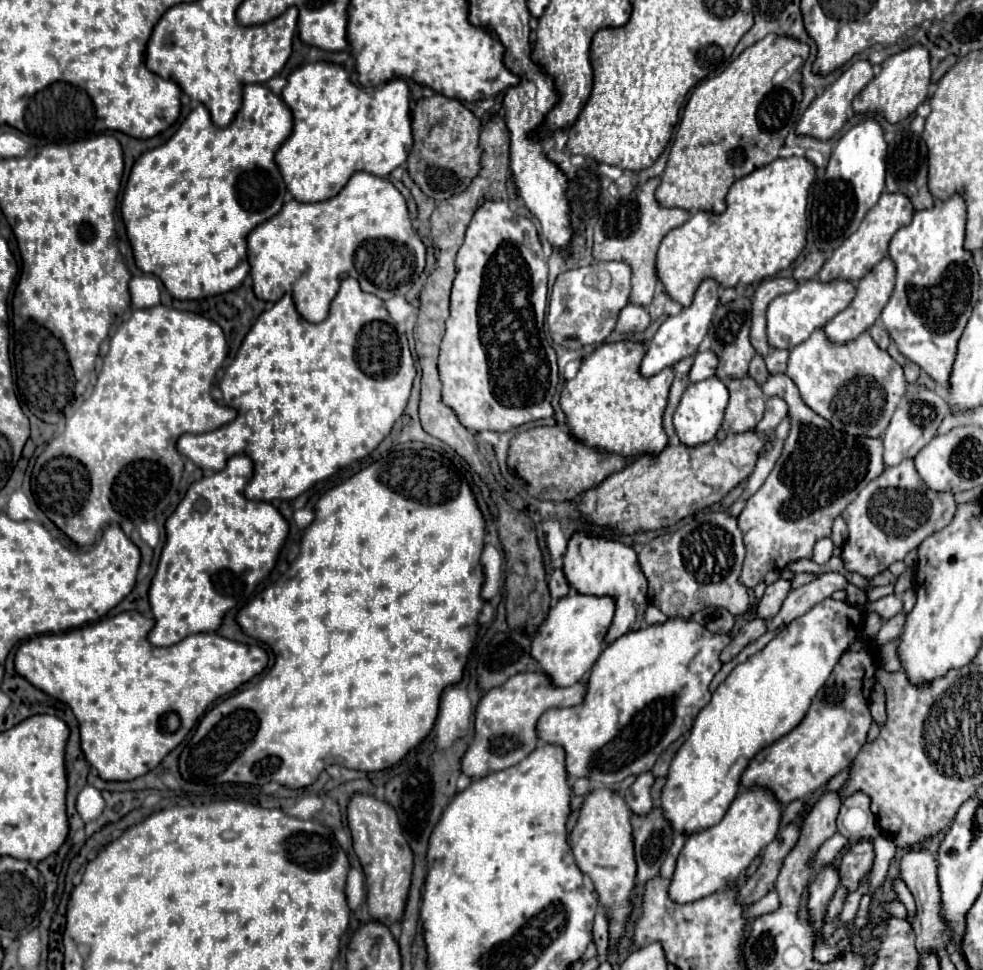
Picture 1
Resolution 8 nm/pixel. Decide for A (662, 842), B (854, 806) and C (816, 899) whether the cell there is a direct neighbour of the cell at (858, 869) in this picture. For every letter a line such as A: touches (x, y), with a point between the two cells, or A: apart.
A: apart
B: touches (862, 838)
C: touches (838, 873)

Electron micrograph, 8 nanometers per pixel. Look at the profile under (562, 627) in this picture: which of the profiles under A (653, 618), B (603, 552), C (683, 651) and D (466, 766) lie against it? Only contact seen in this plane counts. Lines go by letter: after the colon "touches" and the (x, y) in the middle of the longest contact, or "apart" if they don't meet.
A: apart
B: touches (600, 596)
C: touches (594, 662)
D: touches (557, 686)

